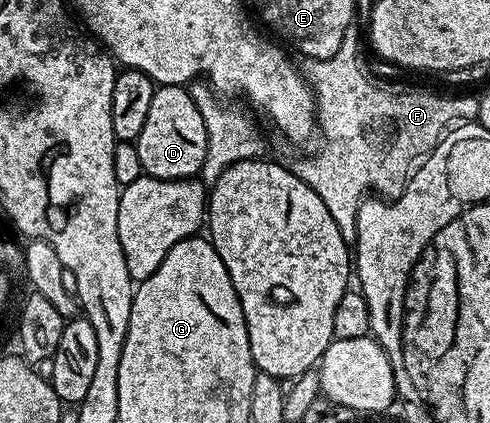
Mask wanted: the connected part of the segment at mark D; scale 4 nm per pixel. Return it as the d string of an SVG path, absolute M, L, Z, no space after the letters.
M177 84L156 87L153 103L145 118L145 127L133 143L137 154L141 154L141 166L146 175L159 180L190 180L198 177L207 160L207 131L201 110L197 110L190 91Z

